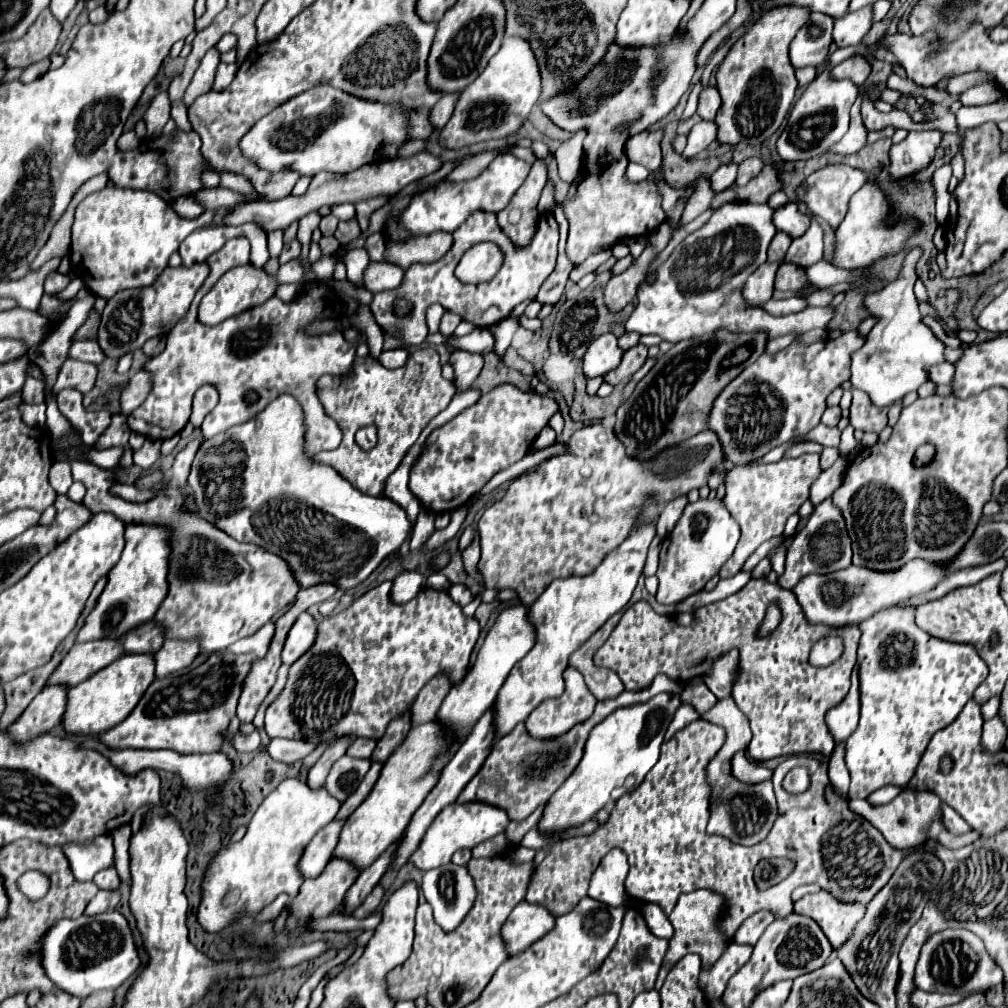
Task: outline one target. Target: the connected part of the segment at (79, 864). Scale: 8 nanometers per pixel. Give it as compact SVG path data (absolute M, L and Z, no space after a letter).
M110 834L96 836L90 844L70 842L62 846L76 880L92 880L92 876L114 864L114 846Z

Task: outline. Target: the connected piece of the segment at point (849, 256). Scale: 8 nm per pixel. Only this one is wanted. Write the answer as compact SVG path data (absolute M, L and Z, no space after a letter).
M874 182L860 188L850 200L850 210L844 222L838 226L834 264L840 268L858 268L882 256L896 254L904 246L904 242L918 230L918 224L914 220L902 220L896 226L884 226L882 220L886 218L886 214L888 214L888 202L886 196L880 192L880 188Z

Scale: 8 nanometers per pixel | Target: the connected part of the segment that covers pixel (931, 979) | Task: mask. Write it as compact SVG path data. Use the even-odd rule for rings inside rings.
M946 928L932 934L924 942L914 970L914 986L924 992L970 992L978 988L994 988L1002 982L1002 970L984 948L984 942L970 930L958 928Z

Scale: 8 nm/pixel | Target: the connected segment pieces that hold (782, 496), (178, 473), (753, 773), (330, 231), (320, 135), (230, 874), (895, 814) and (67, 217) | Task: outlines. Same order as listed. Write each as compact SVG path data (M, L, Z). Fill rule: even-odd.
M804 454L800 458L782 458L774 464L752 464L748 468L732 468L724 476L726 496L724 506L740 524L740 540L734 554L720 570L720 578L730 578L740 572L746 558L766 540L780 536L786 520L798 512L810 494L812 482L820 476L820 454Z
M194 438L188 442L186 448L182 448L176 454L176 460L172 464L172 474L170 474L172 488L168 488L168 492L164 496L156 496L156 500L150 500L150 504L132 504L132 502L126 502L118 496L114 496L110 492L110 488L116 480L116 472L100 470L100 468L94 468L92 464L86 464L86 462L76 462L76 460L68 460L68 462L72 464L74 482L82 482L86 486L84 506L88 510L92 510L94 514L110 512L124 522L142 520L142 522L156 522L156 524L164 524L164 526L172 528L172 556L170 556L170 574L168 574L170 590L168 590L164 604L156 612L154 620L158 620L166 628L166 638L200 636L202 652L220 652L220 650L228 648L230 644L234 644L246 636L252 636L260 626L264 626L268 620L272 620L272 616L276 612L288 608L294 602L294 596L298 594L300 584L298 584L292 568L288 566L288 562L282 560L280 556L266 552L264 548L260 548L256 544L238 542L232 536L228 536L226 532L222 532L216 526L202 520L200 516L184 512L184 508L182 508L184 494L182 492L188 490L188 484L186 484L188 468L194 460L194 454L196 454L200 442L202 442L200 438Z
M738 752L734 756L734 760L732 760L732 774L740 782L750 782L750 784L764 782L764 780L772 778L772 770L768 770L764 766L758 766L756 762L748 760L748 756L744 752Z
M330 214L321 219L319 229L323 236L333 236L334 232L337 230L338 224L339 220Z
M322 84L294 96L258 120L244 140L240 140L240 148L264 170L296 170L298 174L314 176L322 170L334 174L354 172L356 168L378 160L380 148L402 140L408 140L408 114L400 104L362 100ZM310 120L320 122L316 132L310 130Z
M286 778L256 810L256 816L248 824L246 836L238 844L230 844L226 850L222 850L214 862L210 864L204 882L202 882L202 902L198 906L198 922L206 932L218 932L226 928L240 912L260 912L264 906L268 906L278 894L286 892L292 898L298 894L304 878L298 870L300 856L306 848L306 844L312 840L312 836L324 828L328 822L334 820L334 816L340 810L340 802L328 794L326 788L310 788L306 784L306 778Z
M904 788L892 802L884 804L884 806L872 806L868 800L852 800L850 808L854 812L858 812L860 816L864 816L874 828L878 828L882 832L882 836L886 838L886 842L894 848L916 848L920 844L924 844L928 838L938 838L940 844L944 844L946 848L962 848L964 844L972 844L972 840L980 838L978 830L970 830L968 834L956 836L952 834L940 818L940 806L942 802L938 800L936 794L928 792L928 790L912 790L912 788Z
M74 204L68 206L62 220L54 226L54 230L50 234L50 240L46 242L46 246L38 252L38 256L30 264L30 270L38 270L50 258L56 258L56 256L62 258L62 256L68 254L68 250L70 250L70 228L72 228L72 222L74 222L74 208L76 208Z

